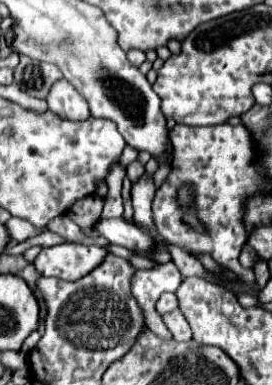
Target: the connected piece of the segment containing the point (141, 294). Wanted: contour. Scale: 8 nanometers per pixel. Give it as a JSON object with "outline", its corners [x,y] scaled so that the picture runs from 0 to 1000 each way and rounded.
{"outline":[[[636,683],[570,688],[563,699],[540,699],[540,704],[511,699],[489,714],[489,740],[482,740],[489,771],[504,777],[504,787],[526,803],[540,849],[592,881],[629,881],[629,865],[614,860],[607,839],[592,834],[592,818],[570,808],[570,787],[592,771],[592,761],[643,756],[643,745],[658,745],[665,725],[673,719]]]}

